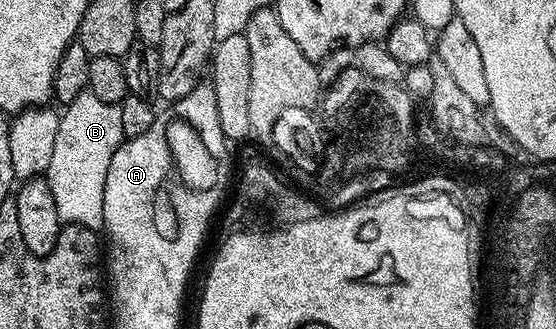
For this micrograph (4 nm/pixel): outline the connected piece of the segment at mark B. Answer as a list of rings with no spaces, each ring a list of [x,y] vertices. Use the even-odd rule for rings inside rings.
[[[88,90],[65,105],[56,130],[56,146],[52,146],[52,162],[48,162],[48,170],[44,174],[44,179],[50,183],[52,198],[56,198],[56,214],[62,219],[63,225],[79,224],[95,230],[103,227],[104,182],[108,178],[112,154],[116,154],[123,139],[119,105],[100,102],[100,98],[96,98]]]

